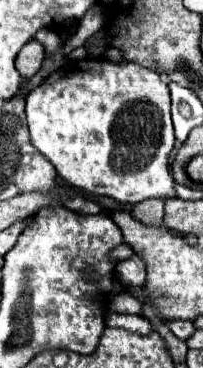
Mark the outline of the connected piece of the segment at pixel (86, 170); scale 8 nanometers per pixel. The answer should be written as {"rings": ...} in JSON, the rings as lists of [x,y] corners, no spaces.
{"rings":[[[109,58],[67,62],[27,96],[27,124],[31,144],[55,166],[67,184],[79,190],[113,198],[121,204],[175,196],[175,180],[169,172],[169,154],[175,144],[169,88],[149,68],[135,62],[111,62]]]}

